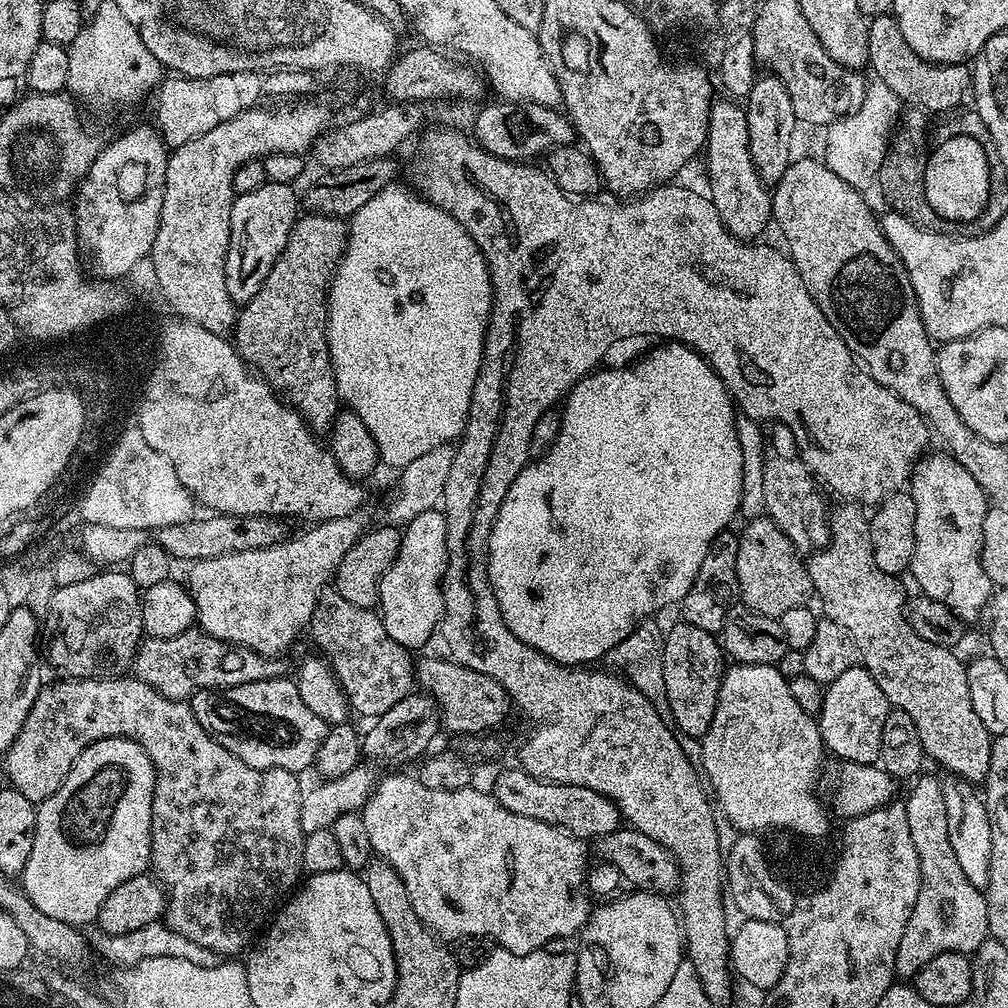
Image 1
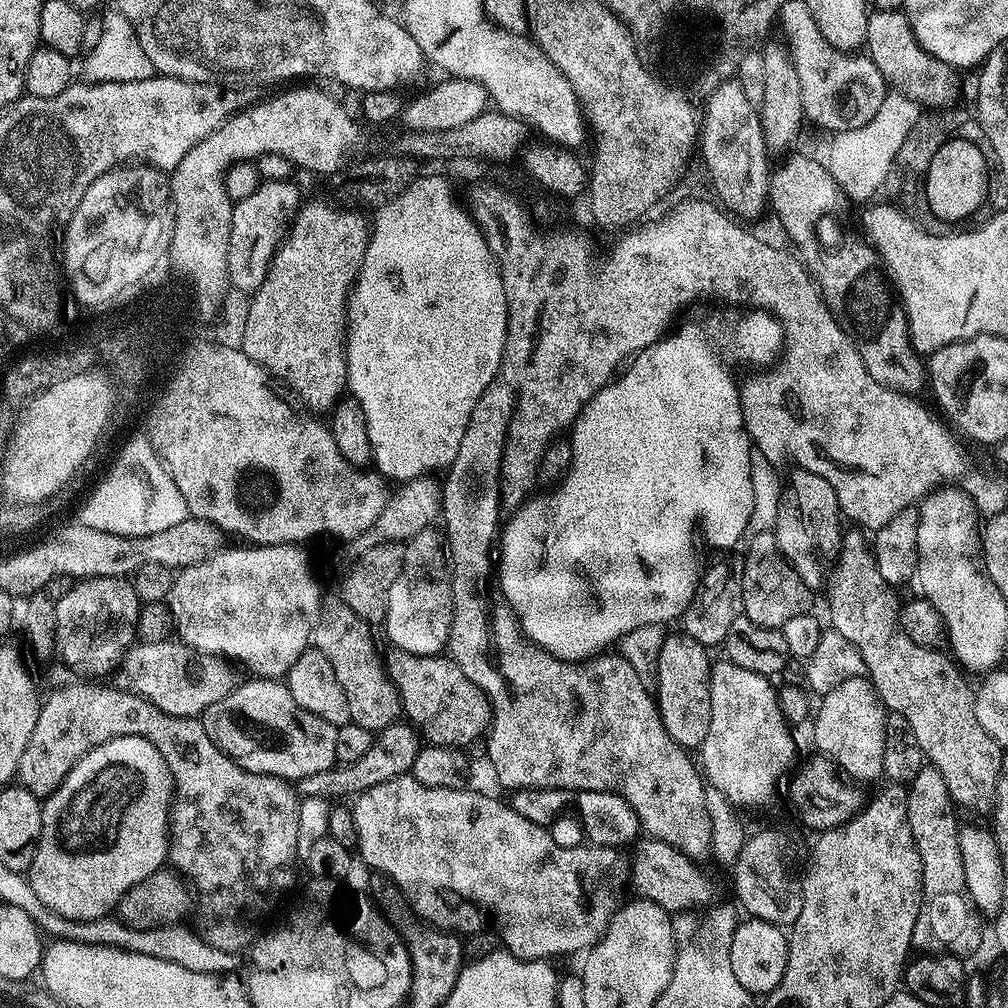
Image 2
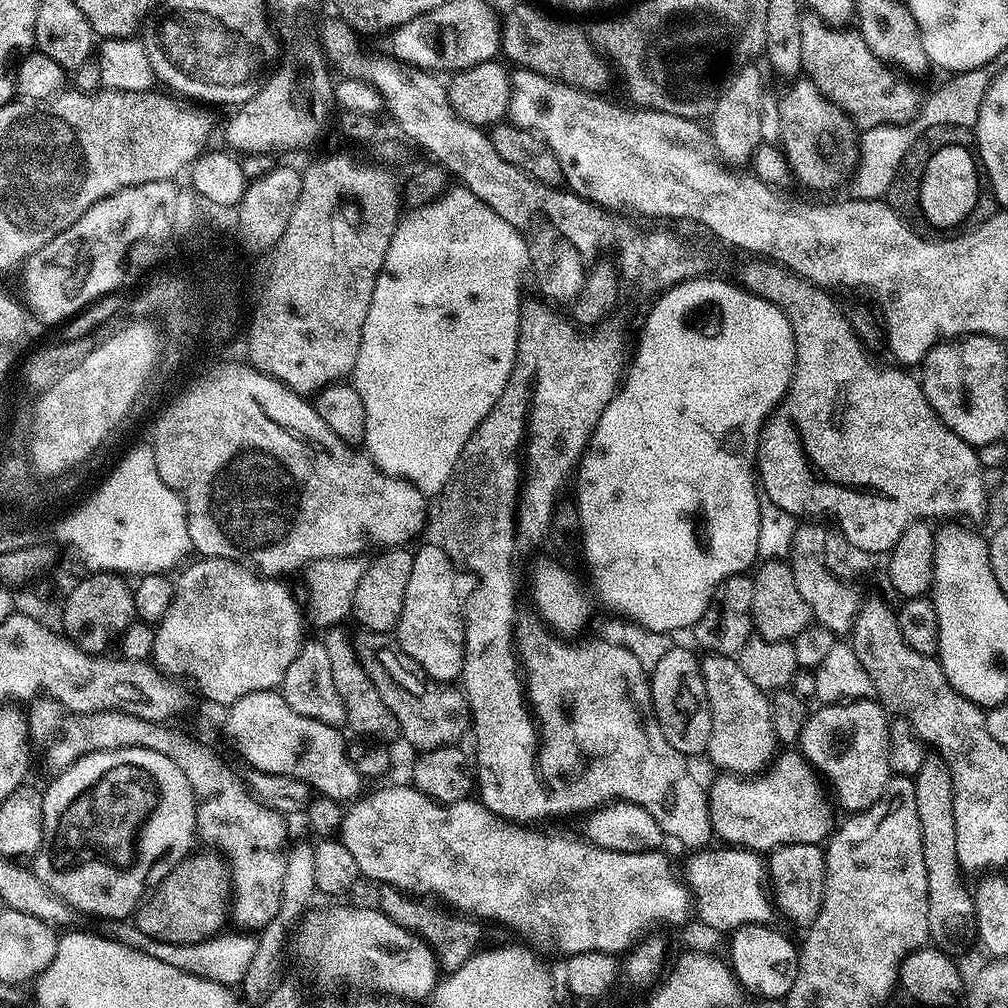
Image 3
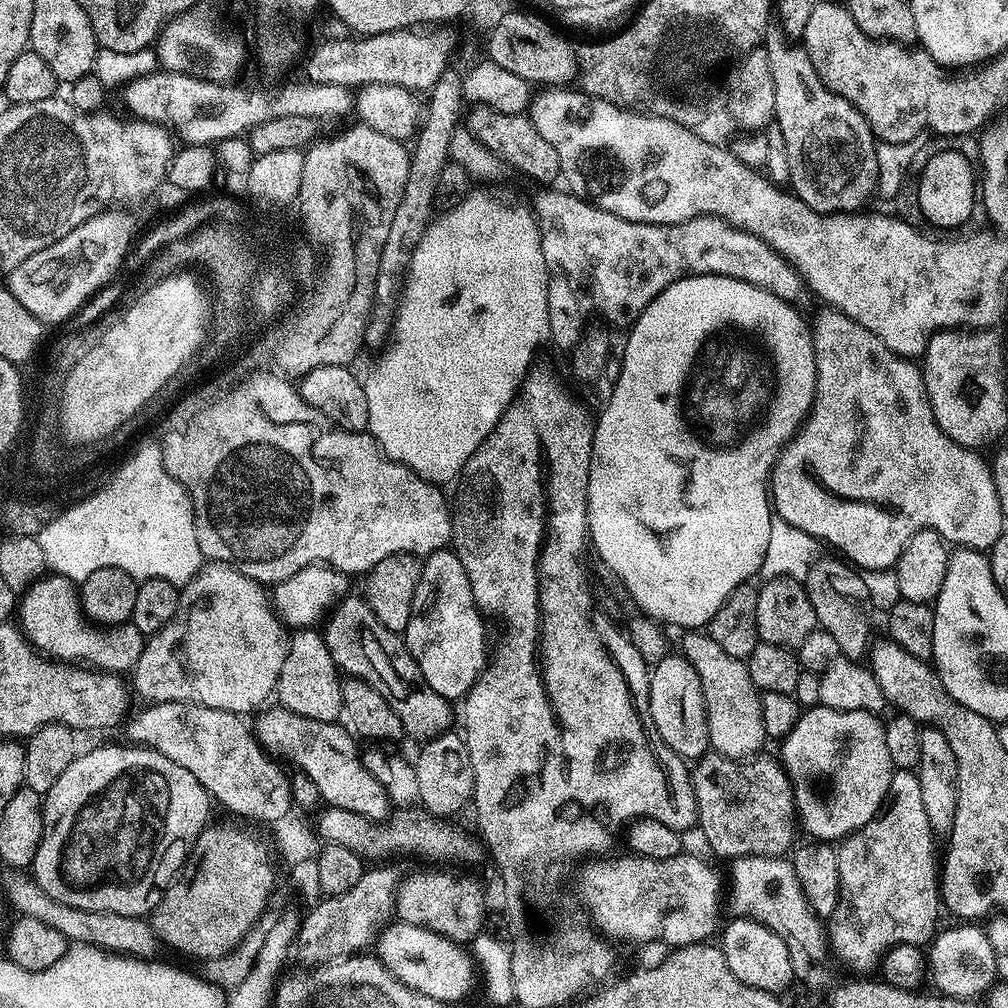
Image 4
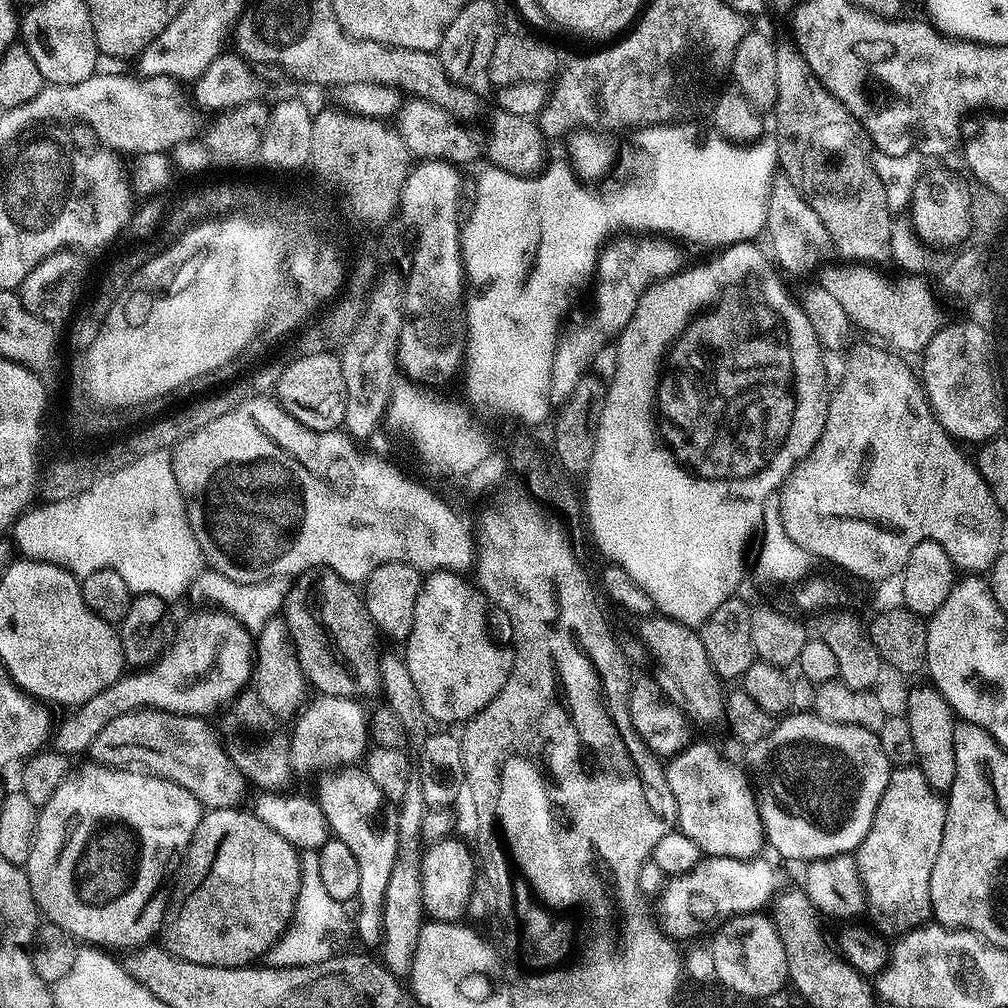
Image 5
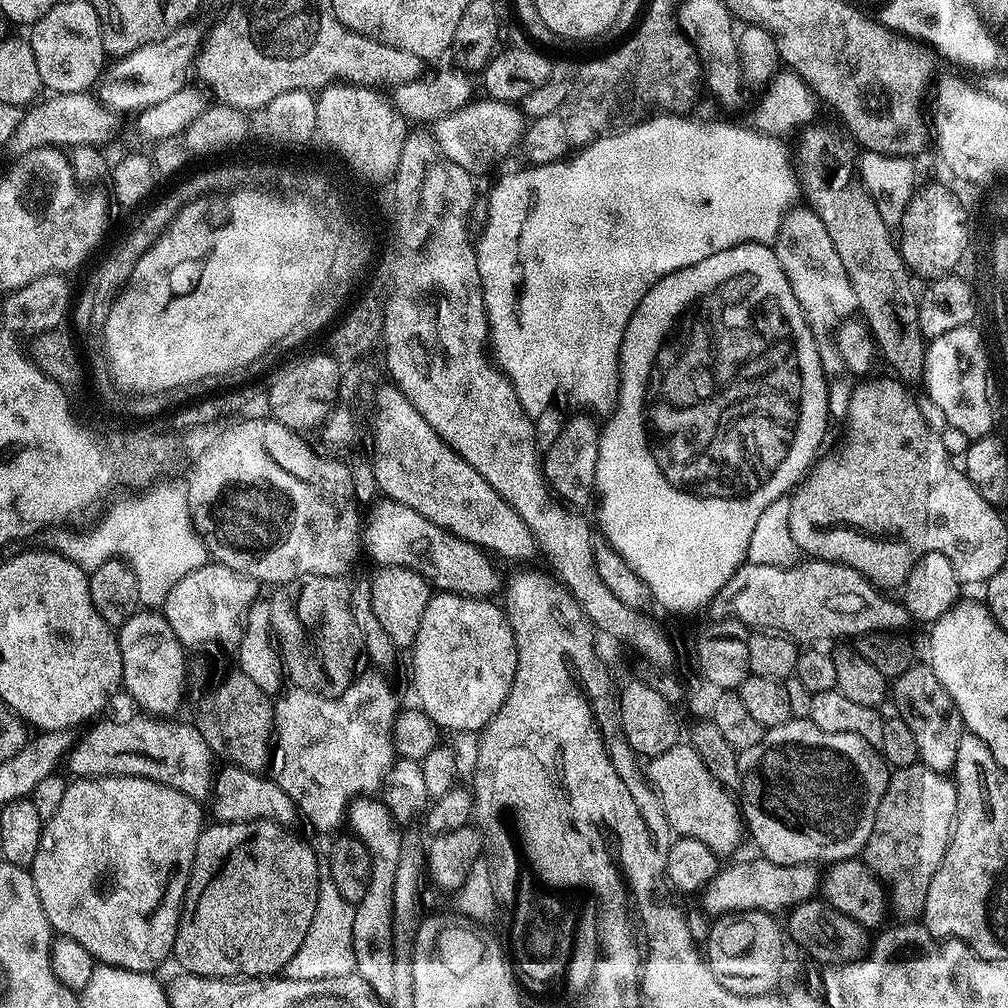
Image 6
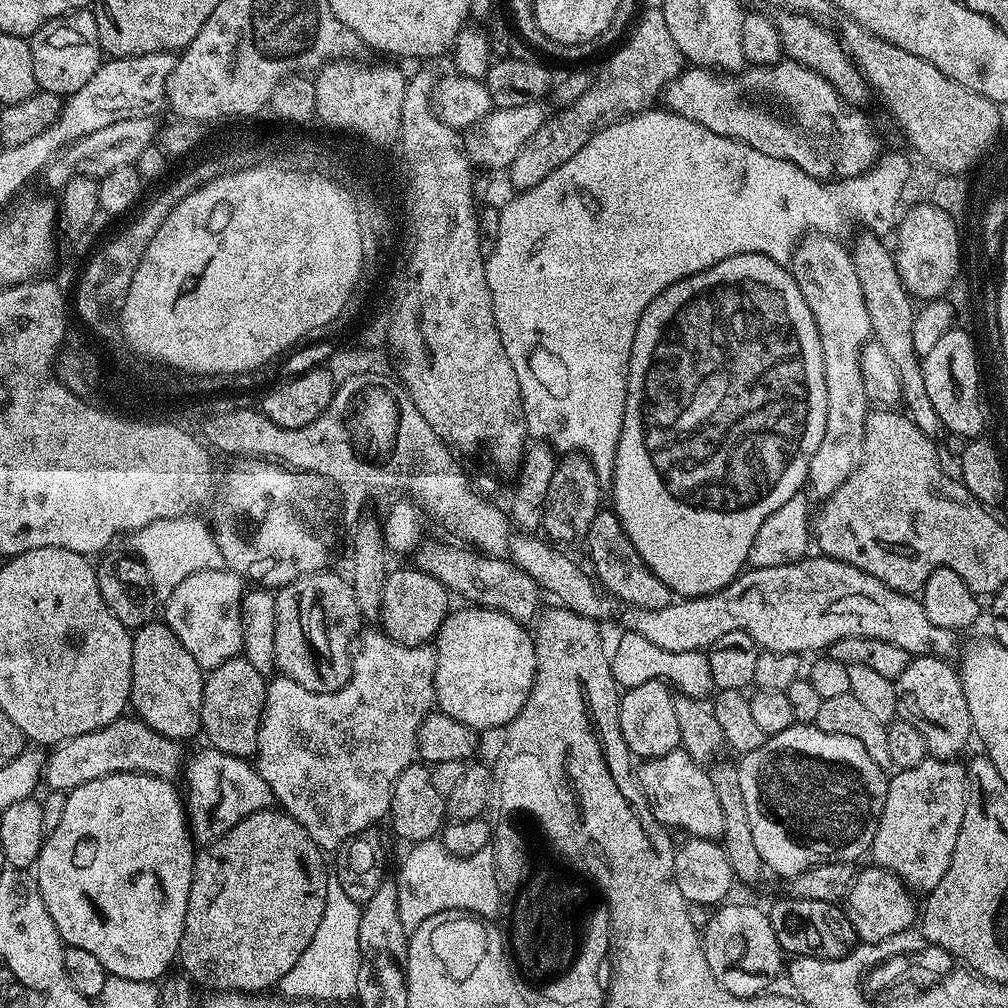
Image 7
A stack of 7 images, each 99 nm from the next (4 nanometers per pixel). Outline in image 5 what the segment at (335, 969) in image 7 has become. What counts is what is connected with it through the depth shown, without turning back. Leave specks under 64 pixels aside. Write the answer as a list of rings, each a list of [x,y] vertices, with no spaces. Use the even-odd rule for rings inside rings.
[[[301,851],[300,889],[292,921],[280,939],[276,940],[274,946],[270,946],[270,950],[263,956],[263,963],[269,968],[297,968],[329,960],[334,955],[332,935],[344,924],[344,908],[345,905],[330,898],[326,886],[322,886],[322,877],[318,871],[318,851]]]

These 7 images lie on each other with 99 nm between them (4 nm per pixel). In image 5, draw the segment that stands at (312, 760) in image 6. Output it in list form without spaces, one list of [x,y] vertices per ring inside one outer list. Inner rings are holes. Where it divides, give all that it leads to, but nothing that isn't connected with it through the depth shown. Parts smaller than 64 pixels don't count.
[[[321,695],[319,699],[295,717],[296,729],[290,732],[293,757],[297,761],[313,760],[316,764],[328,764],[324,766],[340,766],[345,762],[359,761],[370,744],[370,720],[366,712],[364,716],[360,709],[361,701],[347,696]]]

